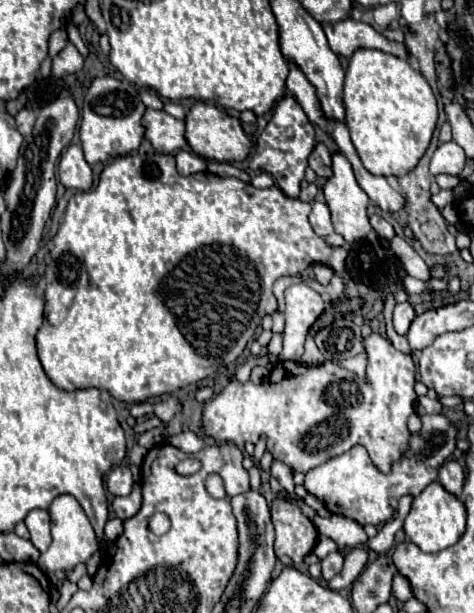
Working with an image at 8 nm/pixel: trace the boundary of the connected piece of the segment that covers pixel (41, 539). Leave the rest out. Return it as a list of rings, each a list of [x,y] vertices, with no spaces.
[[[34,508],[28,512],[26,516],[26,526],[30,530],[30,542],[40,550],[48,550],[52,538],[50,538],[50,514],[48,510],[42,508]]]

